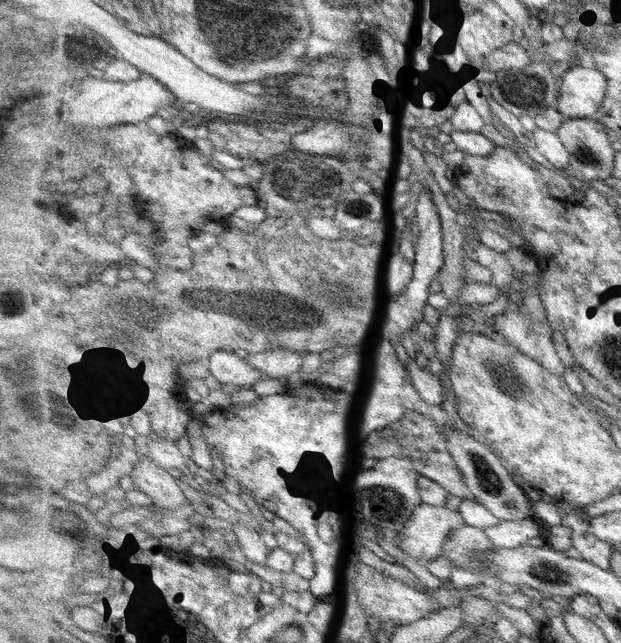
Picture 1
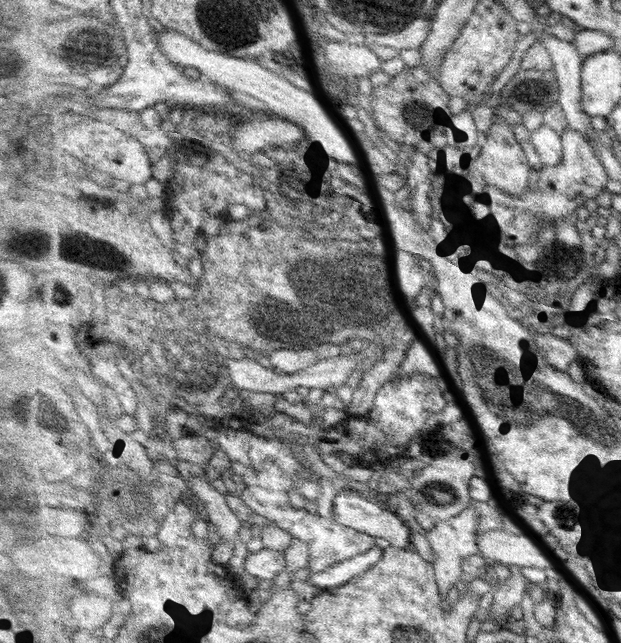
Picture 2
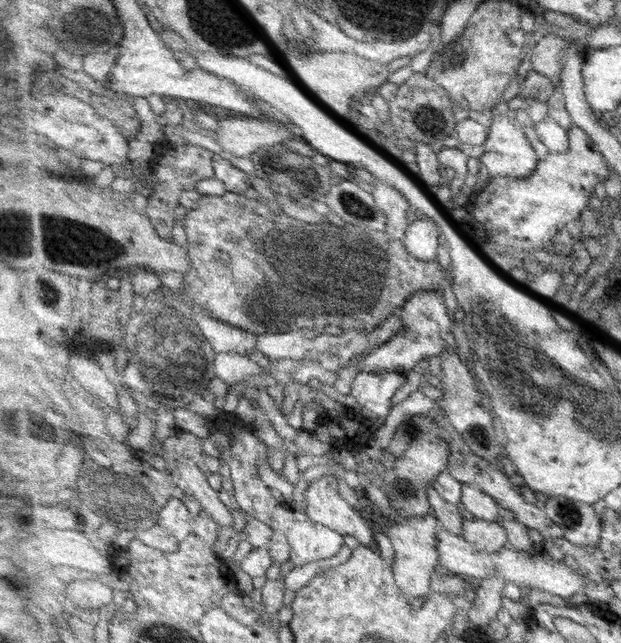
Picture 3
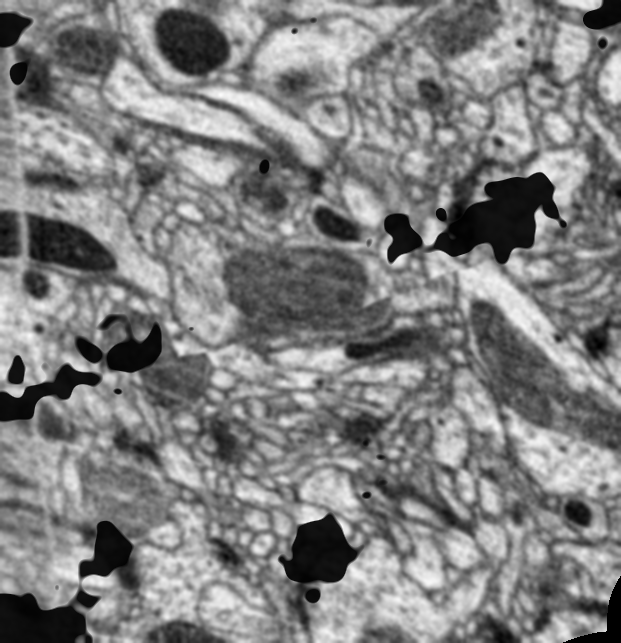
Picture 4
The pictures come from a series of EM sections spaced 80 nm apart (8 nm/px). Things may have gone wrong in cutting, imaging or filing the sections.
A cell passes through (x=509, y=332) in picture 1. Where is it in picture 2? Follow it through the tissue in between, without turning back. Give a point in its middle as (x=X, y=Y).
(x=557, y=352)

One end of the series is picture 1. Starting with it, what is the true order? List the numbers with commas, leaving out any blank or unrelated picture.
1, 2, 3, 4

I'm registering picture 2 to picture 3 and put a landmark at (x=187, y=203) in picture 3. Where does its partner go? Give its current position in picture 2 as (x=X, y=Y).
(x=207, y=227)

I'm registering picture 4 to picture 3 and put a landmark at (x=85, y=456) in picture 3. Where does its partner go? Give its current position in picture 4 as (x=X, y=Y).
(x=94, y=456)

